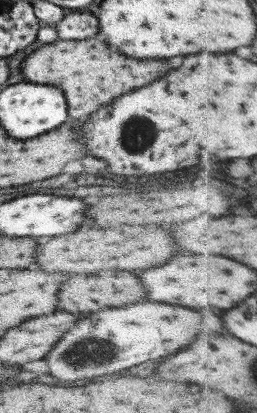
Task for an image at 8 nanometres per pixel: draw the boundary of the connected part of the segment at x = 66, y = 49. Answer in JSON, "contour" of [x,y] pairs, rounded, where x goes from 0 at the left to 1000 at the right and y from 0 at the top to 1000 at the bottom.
{"contour":[[[265,94],[265,99],[218,99],[218,104],[187,104],[187,109],[163,109],[163,114],[148,114],[148,119],[132,119],[86,153],[78,153],[78,177],[93,182],[93,191],[101,196],[117,196],[117,201],[179,201],[179,206],[210,206],[210,211],[226,211],[241,225],[249,225],[249,240],[257,240],[257,264],[265,264],[265,274],[288,283],[288,288],[319,288],[319,283],[335,283],[335,278],[350,278],[358,269],[374,269],[381,259],[397,259],[397,254],[412,254],[412,249],[428,249],[440,240],[451,240],[459,230],[482,230],[490,220],[514,220],[521,211],[553,211],[553,206],[568,206],[568,201],[584,201],[584,196],[599,196],[599,191],[615,191],[615,182],[638,182],[654,167],[638,162],[638,153],[630,153],[630,162],[623,162],[623,148],[537,148],[537,143],[506,143],[506,138],[482,138],[482,133],[459,133],[451,123],[436,123],[405,99],[389,99],[389,94],[319,94],[319,99],[280,99],[280,94]]]}

